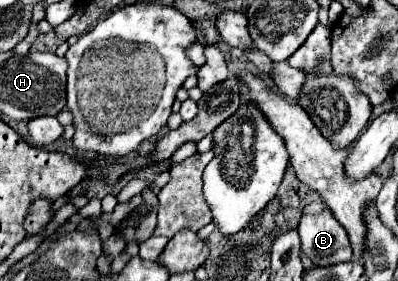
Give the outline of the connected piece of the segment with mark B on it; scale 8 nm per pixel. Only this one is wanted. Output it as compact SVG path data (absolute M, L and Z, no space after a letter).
M329 209L321 215L305 215L299 223L299 237L303 253L313 265L335 265L351 261L351 245L345 229Z

